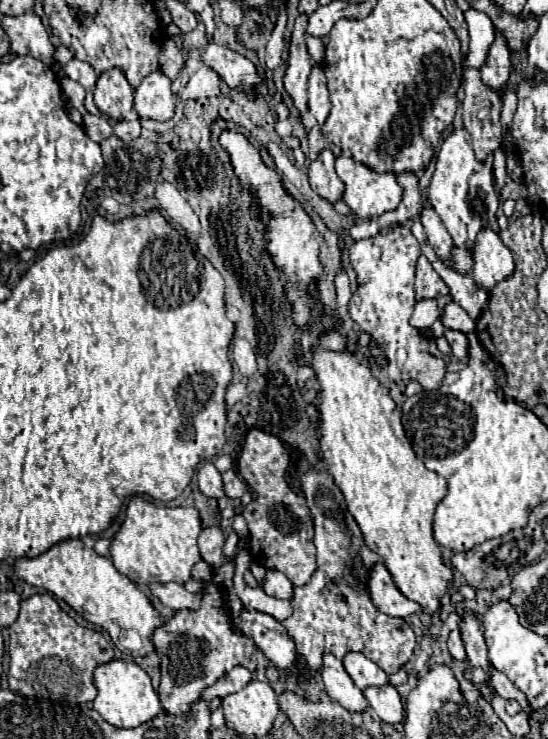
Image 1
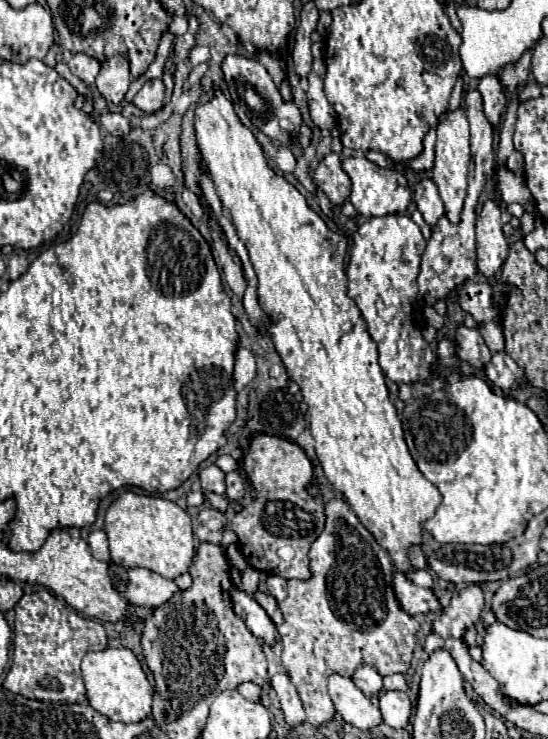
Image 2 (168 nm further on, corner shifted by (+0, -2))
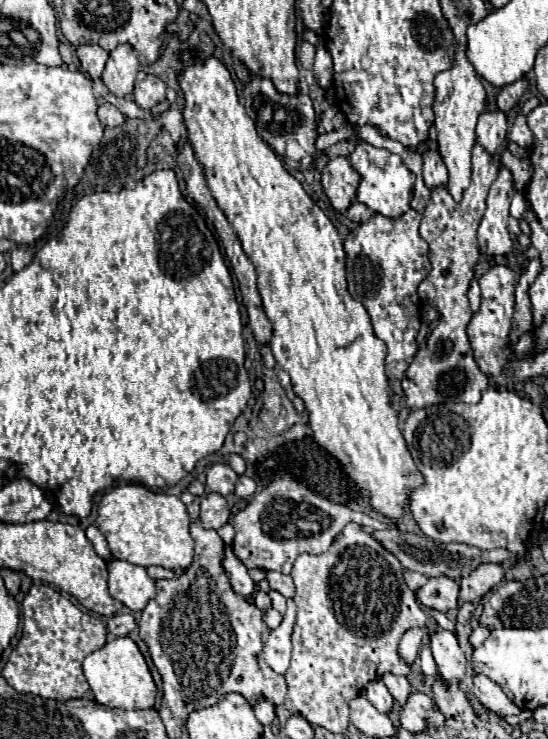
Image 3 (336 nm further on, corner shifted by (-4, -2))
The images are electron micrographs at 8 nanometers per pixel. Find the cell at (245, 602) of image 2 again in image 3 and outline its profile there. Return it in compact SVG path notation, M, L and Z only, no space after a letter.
M226 548L226 552L224 552L224 562L222 562L222 564L224 564L224 570L226 570L228 578L230 578L232 588L234 588L240 596L244 596L248 602L254 602L256 584L254 584L254 580L250 578L246 566L234 556L232 548Z

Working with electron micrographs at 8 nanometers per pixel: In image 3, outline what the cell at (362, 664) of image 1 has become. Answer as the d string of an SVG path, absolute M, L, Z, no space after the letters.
M372 680L372 682L368 682L366 686L364 686L364 694L366 694L366 698L380 710L380 712L390 712L392 710L392 706L394 706L394 698L392 698L392 694L388 692L388 688L384 686L384 682L382 680Z

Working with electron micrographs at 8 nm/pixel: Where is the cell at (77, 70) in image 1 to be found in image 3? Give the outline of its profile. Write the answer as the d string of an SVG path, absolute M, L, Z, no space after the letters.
M80 46L76 50L78 58L80 58L80 66L82 70L96 82L100 80L100 74L104 70L104 64L108 60L108 52L102 50L100 46Z

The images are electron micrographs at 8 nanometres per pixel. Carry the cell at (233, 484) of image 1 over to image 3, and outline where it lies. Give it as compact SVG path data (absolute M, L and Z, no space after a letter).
M238 476L238 480L236 480L236 490L234 490L236 496L240 496L240 498L248 498L248 496L254 494L254 490L256 490L254 480L250 480L248 476Z

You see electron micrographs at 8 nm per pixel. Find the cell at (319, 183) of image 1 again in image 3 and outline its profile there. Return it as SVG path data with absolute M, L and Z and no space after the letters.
M332 158L322 170L322 188L330 198L330 204L338 212L346 212L352 200L356 198L356 188L360 174L350 166L348 158Z

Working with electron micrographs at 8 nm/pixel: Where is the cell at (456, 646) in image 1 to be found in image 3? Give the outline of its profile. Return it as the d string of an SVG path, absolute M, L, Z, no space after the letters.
M484 674L474 676L474 696L486 710L496 712L502 718L520 714L520 708L512 700L508 700L508 696L502 692L502 688Z

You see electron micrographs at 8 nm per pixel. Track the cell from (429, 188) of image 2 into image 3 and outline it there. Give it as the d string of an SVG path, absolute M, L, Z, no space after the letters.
M428 150L424 154L424 182L426 182L428 190L448 184L448 172L446 172L444 162L440 160L440 154L436 150Z

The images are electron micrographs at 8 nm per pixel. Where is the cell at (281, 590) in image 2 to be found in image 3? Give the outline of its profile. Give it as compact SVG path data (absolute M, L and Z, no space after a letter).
M266 572L266 580L270 582L270 588L280 592L284 598L294 598L294 582L290 576L282 572Z

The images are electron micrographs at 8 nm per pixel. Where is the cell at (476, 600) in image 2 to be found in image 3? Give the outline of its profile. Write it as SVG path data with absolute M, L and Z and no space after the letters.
M482 564L480 568L476 568L476 572L460 580L458 602L478 604L488 590L492 590L496 584L502 582L502 578L504 578L504 568L500 564Z

